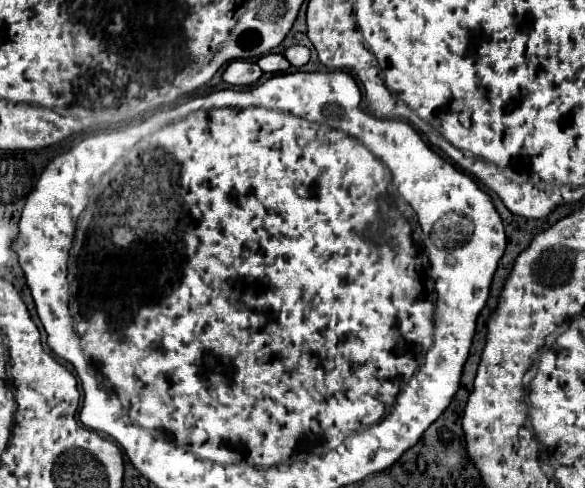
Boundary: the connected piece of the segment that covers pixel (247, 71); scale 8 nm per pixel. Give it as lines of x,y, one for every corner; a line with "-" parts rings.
232,61
222,79
228,83
228,85
236,85
236,87
246,87
246,85
252,85
260,79
262,75
262,69
254,63
254,61

